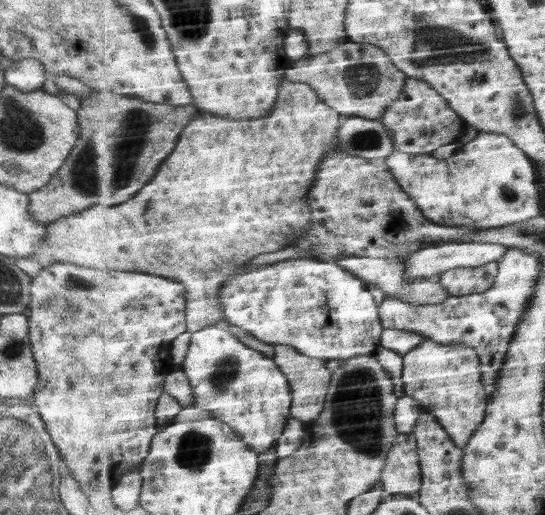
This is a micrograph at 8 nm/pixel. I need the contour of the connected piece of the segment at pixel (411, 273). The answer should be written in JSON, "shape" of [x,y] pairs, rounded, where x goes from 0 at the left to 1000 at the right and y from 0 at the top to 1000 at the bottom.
{"shape":[[[811,470],[782,474],[771,489],[738,499],[745,503],[745,542],[760,546],[771,538],[804,540],[818,526],[840,518],[877,520],[917,509],[932,489],[928,474]]]}

